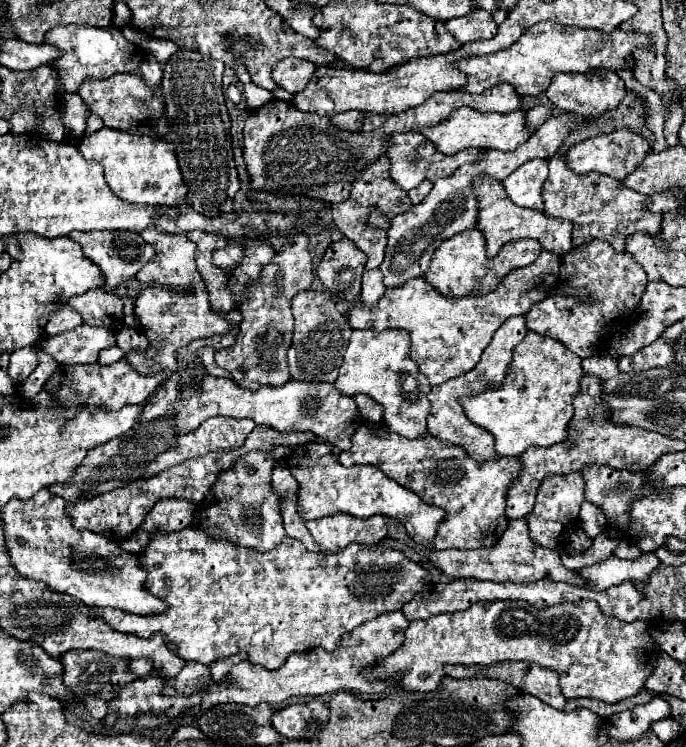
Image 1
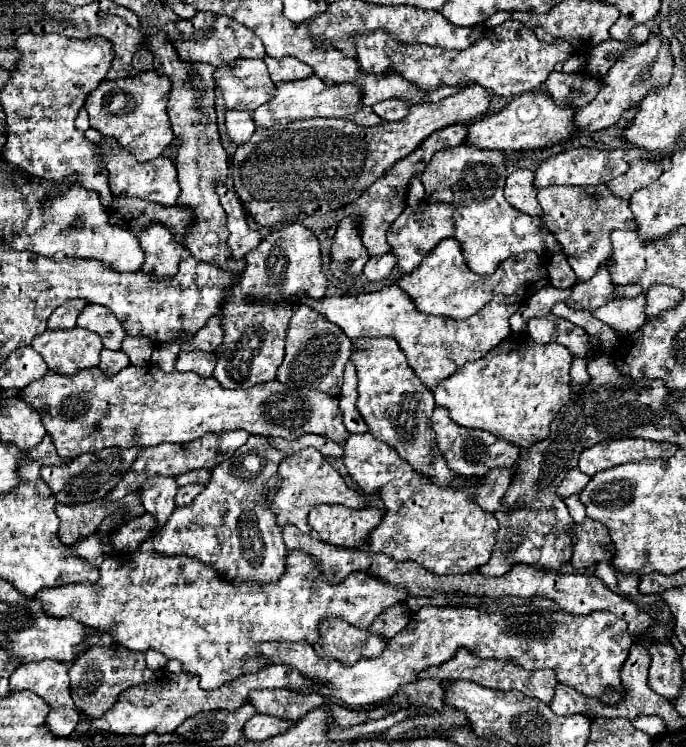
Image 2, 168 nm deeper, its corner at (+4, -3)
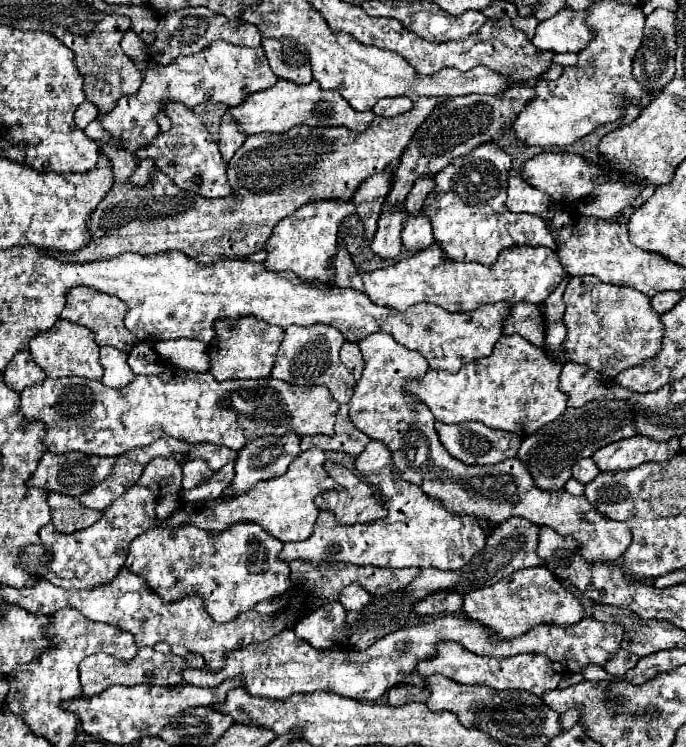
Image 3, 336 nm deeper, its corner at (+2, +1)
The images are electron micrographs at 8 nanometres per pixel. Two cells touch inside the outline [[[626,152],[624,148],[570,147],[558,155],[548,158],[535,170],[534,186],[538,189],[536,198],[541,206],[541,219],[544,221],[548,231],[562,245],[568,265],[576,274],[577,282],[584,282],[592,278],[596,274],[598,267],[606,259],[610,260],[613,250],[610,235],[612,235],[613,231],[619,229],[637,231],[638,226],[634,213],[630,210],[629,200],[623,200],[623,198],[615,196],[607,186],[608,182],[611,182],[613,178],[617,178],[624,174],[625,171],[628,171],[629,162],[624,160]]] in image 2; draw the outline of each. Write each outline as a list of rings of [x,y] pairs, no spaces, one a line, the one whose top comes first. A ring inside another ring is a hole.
[[[584,146],[577,148],[570,147],[558,155],[548,158],[539,165],[538,169],[535,170],[534,186],[536,186],[536,189],[539,189],[551,185],[607,185],[613,178],[617,178],[621,174],[624,174],[625,171],[628,171],[629,162],[624,160],[626,152],[624,148],[599,149]]]
[[[606,184],[551,185],[539,188],[536,198],[541,206],[541,219],[548,231],[562,245],[568,265],[576,274],[577,282],[592,278],[598,267],[606,259],[610,260],[613,250],[610,235],[613,231],[637,231],[638,228],[634,213],[630,210],[629,200],[612,194]]]

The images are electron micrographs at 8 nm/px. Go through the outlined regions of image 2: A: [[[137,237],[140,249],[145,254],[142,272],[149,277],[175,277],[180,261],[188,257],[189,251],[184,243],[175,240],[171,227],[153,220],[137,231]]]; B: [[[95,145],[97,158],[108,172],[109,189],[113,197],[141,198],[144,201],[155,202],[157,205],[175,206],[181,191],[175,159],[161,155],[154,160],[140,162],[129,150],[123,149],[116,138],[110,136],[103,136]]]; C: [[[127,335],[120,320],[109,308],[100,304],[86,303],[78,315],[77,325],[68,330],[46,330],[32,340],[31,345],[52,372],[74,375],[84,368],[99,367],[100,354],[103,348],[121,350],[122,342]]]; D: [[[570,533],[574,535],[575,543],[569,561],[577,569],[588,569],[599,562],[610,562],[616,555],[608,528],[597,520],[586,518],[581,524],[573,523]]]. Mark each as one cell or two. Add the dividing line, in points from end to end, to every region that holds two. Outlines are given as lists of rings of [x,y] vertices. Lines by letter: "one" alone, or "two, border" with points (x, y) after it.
A: one
B: one
C: two, border (76, 325), (96, 333), (101, 339), (103, 347)
D: one

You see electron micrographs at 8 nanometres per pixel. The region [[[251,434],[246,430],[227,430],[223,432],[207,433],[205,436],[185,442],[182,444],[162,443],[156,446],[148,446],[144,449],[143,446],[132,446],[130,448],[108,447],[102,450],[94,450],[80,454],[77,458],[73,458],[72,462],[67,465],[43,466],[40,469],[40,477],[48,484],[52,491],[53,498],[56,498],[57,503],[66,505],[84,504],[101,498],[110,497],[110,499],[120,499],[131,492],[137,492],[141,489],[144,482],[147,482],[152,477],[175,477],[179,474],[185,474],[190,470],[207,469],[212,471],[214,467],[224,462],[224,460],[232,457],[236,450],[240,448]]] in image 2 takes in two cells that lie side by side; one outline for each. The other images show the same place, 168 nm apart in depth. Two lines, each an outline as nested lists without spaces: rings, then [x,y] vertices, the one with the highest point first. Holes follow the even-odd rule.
[[[227,430],[223,432],[207,433],[205,436],[185,442],[182,444],[162,443],[156,446],[148,446],[141,450],[138,459],[134,462],[132,469],[116,484],[115,490],[110,491],[110,499],[120,499],[131,492],[141,489],[144,482],[152,477],[175,477],[185,474],[190,470],[207,469],[212,471],[214,467],[232,457],[251,434],[246,430]]]
[[[132,446],[126,449],[108,447],[86,452],[73,458],[70,464],[41,467],[40,477],[48,484],[53,498],[56,498],[59,504],[75,505],[92,502],[107,497],[110,491],[115,490],[116,484],[132,469],[141,450],[145,450],[143,446]]]

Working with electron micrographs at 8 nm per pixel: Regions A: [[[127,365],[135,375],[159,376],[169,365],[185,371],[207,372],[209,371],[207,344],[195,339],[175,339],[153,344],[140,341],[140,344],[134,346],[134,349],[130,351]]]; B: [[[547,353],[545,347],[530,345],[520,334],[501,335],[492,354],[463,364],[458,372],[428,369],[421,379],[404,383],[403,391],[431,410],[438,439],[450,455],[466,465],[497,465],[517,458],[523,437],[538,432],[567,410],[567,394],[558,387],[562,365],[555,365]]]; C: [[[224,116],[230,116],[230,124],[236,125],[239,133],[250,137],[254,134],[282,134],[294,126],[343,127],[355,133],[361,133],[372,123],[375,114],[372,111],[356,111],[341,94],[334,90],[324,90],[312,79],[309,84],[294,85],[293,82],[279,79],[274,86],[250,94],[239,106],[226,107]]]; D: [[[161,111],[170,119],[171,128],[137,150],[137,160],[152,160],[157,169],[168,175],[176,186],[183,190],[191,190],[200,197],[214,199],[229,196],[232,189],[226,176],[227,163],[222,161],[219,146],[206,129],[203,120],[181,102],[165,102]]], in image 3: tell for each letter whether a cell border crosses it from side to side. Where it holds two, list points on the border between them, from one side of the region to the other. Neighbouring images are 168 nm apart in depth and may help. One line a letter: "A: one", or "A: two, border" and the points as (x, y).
A: two, border (152, 344), (152, 348), (168, 365)
B: two, border (435, 421), (481, 421), (522, 437)
C: one
D: one

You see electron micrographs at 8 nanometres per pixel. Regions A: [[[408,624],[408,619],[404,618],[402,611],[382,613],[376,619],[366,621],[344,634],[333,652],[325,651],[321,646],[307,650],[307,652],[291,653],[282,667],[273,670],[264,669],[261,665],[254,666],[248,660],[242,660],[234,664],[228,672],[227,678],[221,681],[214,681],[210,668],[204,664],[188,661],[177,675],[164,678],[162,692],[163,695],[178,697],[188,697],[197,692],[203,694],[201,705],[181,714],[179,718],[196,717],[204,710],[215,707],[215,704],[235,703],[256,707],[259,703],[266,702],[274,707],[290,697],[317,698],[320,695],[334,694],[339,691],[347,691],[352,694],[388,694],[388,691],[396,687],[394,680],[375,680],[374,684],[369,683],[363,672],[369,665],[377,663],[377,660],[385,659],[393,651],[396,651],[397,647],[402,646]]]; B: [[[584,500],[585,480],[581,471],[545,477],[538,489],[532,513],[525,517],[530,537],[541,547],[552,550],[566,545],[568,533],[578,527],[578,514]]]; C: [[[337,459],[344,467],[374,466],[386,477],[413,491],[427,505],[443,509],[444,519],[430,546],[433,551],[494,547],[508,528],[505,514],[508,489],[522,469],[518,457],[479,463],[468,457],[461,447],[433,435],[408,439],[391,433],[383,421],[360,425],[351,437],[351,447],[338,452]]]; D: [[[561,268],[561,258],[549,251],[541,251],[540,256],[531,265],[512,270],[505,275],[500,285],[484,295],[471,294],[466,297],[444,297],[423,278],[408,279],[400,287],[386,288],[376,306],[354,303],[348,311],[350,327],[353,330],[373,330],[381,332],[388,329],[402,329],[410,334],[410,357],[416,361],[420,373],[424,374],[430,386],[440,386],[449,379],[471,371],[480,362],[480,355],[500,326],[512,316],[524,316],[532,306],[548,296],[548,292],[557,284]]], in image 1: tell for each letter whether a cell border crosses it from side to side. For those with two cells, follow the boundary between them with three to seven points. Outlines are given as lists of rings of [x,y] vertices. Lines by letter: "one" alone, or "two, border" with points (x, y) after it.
A: one
B: one
C: one
D: one

